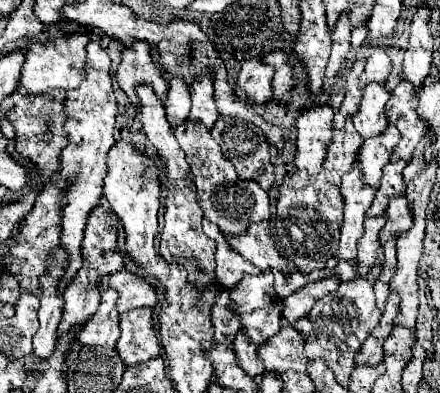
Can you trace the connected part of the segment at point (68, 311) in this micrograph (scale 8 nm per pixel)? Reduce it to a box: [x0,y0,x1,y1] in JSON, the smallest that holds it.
[59,205,125,335]

